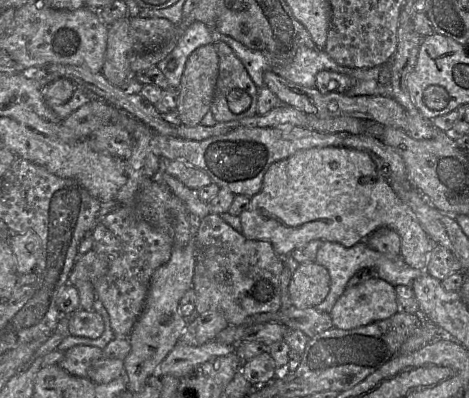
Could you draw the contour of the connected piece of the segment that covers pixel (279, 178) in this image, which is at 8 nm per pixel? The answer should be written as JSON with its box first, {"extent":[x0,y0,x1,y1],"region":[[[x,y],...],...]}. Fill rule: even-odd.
{"extent":[240,147,437,270],"region":[[[321,147],[300,150],[273,163],[261,190],[240,214],[242,234],[270,242],[280,256],[320,239],[352,247],[379,227],[395,230],[401,239],[401,258],[412,268],[425,270],[437,244],[425,232],[414,212],[380,174],[370,154],[363,150]]]}

